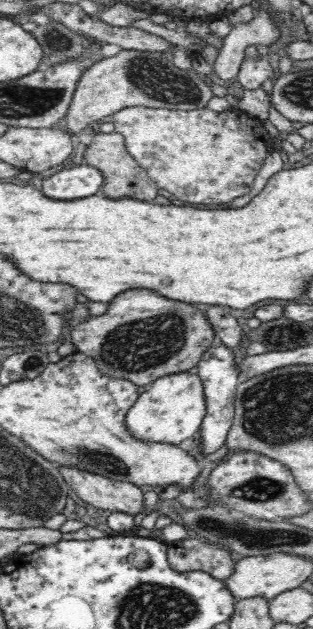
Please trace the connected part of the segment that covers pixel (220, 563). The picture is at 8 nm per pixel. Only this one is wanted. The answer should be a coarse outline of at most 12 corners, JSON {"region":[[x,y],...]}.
{"region":[[189,537],[167,545],[179,572],[203,569],[224,580],[234,571],[231,551]]}

